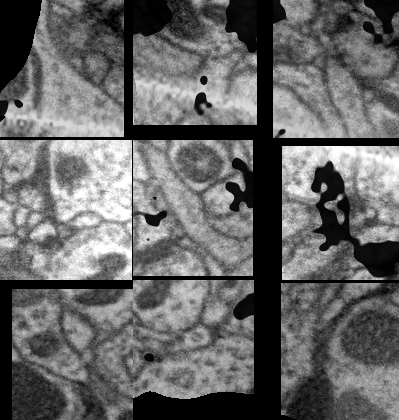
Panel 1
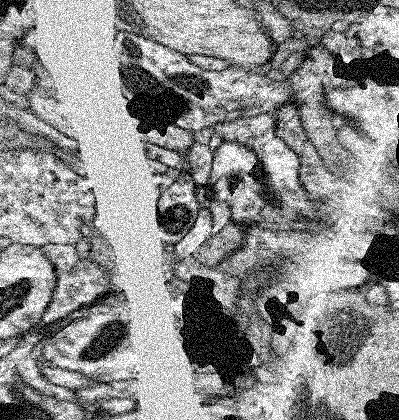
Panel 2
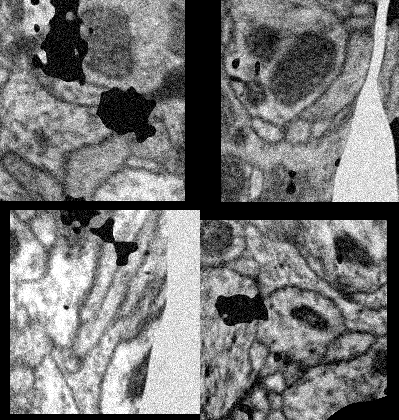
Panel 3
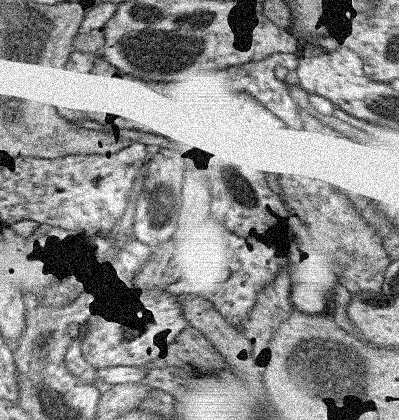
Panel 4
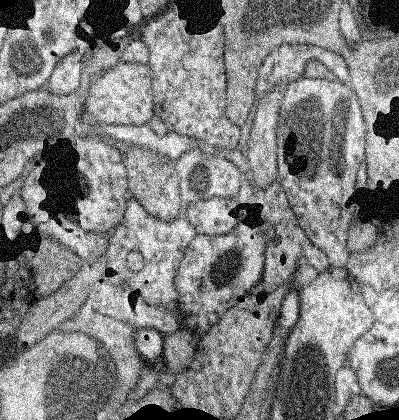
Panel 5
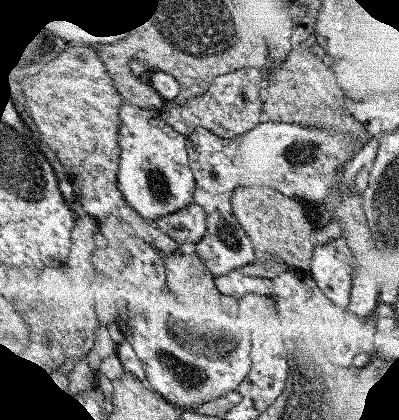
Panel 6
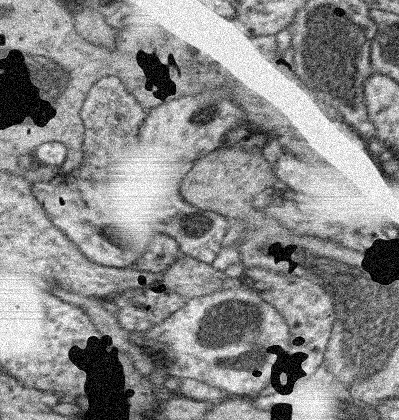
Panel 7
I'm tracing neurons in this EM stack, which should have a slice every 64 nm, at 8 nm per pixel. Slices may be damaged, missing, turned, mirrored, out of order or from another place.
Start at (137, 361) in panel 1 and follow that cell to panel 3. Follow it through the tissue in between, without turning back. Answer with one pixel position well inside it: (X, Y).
(282, 263)

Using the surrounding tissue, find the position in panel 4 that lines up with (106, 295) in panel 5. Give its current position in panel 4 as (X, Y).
(256, 313)

